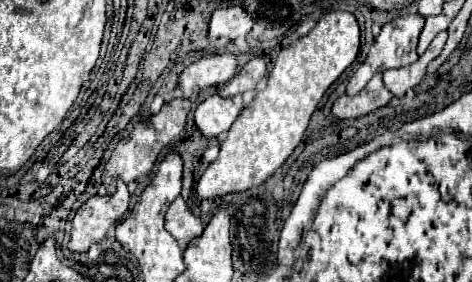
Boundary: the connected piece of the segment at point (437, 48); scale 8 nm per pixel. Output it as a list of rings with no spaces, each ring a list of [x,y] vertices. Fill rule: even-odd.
[[[440,32],[432,44],[428,46],[428,50],[410,66],[402,66],[396,70],[386,70],[384,72],[384,84],[386,88],[394,94],[394,96],[404,96],[410,88],[414,88],[416,84],[422,82],[422,78],[426,76],[426,68],[428,64],[438,58],[438,54],[442,52],[444,44],[448,40],[448,32]]]

